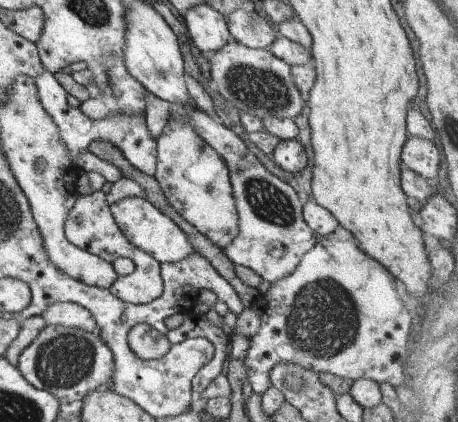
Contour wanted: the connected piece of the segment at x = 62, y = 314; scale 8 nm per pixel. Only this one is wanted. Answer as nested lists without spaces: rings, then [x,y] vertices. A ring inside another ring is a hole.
[[[74,303],[52,304],[48,310],[40,314],[46,325],[60,325],[66,328],[77,328],[84,332],[100,334],[100,328],[96,326],[96,320],[88,310]]]

